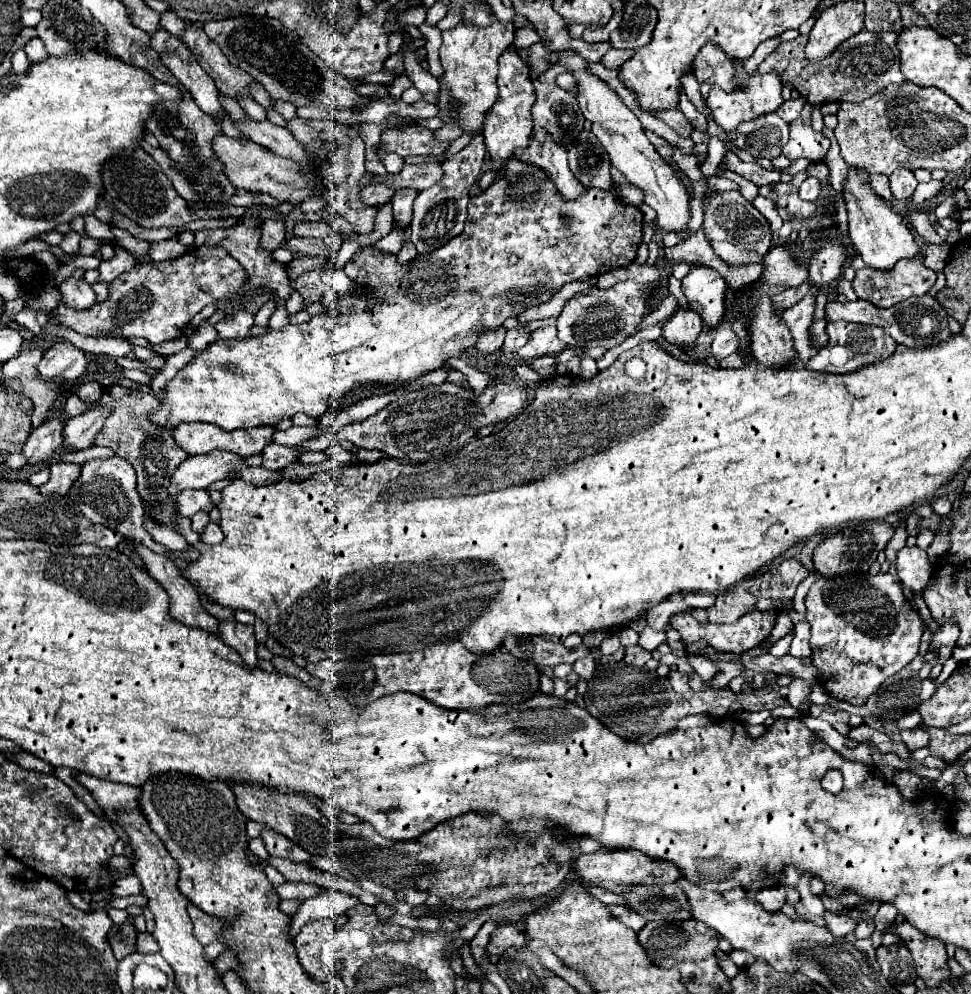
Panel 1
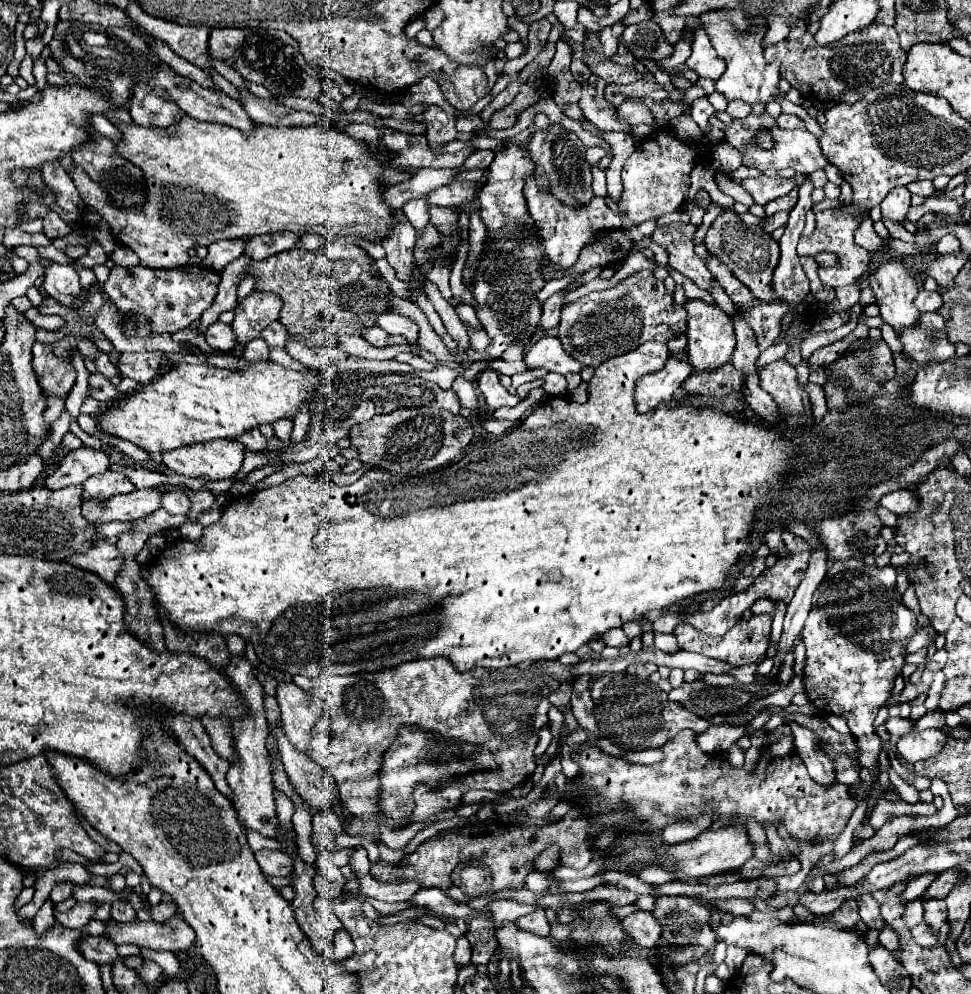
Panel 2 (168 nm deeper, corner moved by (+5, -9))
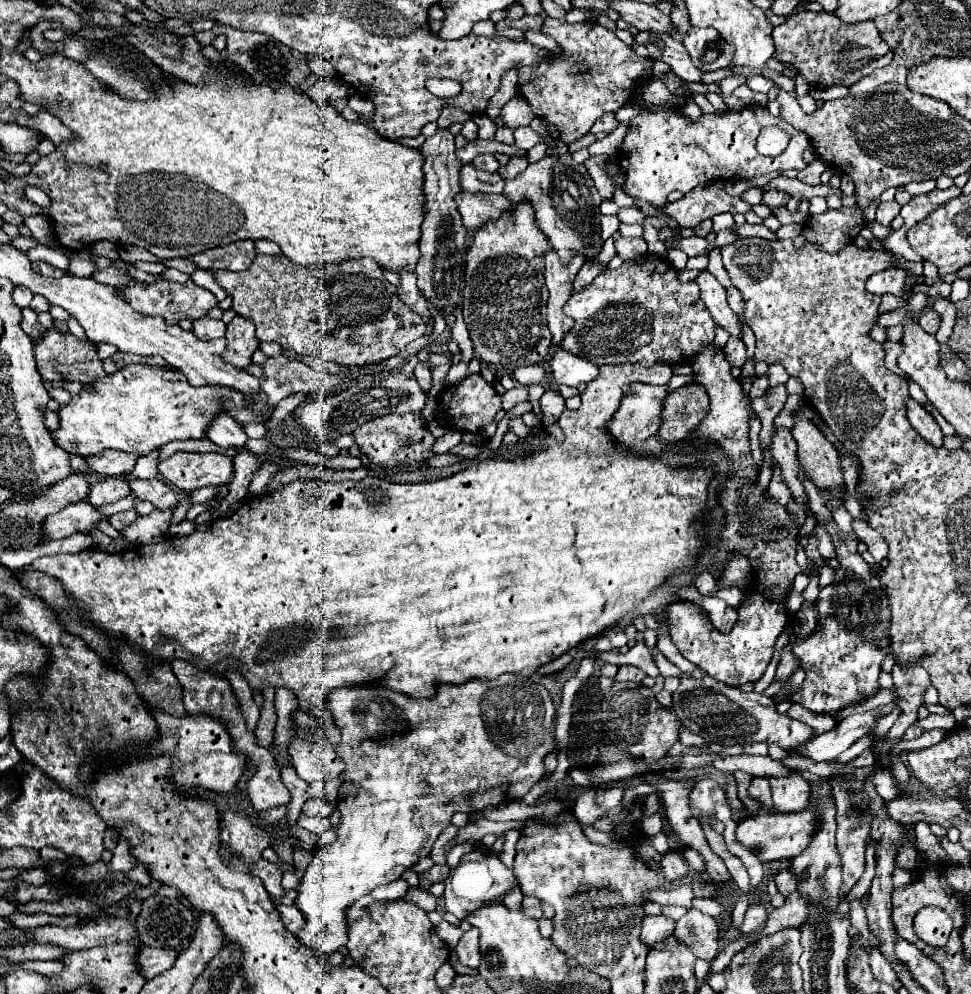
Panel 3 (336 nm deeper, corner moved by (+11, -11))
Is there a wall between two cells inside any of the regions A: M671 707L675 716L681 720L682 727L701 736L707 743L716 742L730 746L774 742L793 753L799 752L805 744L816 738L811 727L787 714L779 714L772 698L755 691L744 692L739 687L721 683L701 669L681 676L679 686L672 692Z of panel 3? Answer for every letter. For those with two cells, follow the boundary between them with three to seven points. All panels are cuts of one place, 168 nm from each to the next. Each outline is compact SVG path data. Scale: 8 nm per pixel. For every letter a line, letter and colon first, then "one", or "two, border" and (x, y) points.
A: one

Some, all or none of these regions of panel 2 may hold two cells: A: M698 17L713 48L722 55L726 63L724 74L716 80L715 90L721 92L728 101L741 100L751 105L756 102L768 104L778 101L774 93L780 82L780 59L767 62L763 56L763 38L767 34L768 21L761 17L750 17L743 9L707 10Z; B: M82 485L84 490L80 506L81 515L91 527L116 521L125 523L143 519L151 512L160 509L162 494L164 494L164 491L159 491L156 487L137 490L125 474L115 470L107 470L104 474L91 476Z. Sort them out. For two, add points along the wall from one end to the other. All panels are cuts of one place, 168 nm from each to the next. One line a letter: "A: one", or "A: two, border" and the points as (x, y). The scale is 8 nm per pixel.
A: one
B: two, border (136, 489), (128, 493), (111, 496), (106, 500), (97, 498), (82, 499)

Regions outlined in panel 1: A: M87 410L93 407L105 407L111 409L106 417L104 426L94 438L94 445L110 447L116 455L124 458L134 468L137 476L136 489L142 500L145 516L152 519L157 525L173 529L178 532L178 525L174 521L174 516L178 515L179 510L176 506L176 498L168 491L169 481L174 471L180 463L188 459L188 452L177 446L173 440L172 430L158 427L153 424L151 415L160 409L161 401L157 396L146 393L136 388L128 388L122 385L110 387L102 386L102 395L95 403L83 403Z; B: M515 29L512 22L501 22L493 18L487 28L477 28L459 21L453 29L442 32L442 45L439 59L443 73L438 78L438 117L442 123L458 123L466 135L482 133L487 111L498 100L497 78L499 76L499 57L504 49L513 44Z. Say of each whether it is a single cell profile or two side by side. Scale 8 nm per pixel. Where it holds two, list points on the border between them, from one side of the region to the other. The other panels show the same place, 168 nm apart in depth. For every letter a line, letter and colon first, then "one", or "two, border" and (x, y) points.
A: one
B: one

